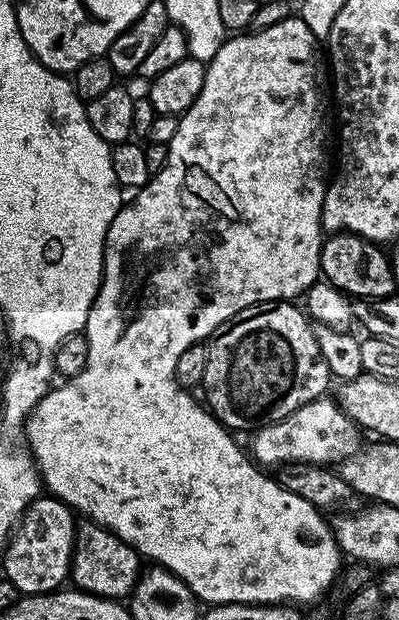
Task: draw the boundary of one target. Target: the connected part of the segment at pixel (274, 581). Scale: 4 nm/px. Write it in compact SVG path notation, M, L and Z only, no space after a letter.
M290 16L279 24L271 24L262 30L241 32L225 38L214 58L206 65L203 92L199 92L195 104L191 104L191 108L177 119L177 131L169 142L167 164L160 172L152 175L146 186L132 195L133 202L126 201L115 220L111 220L111 228L105 237L105 268L101 272L101 286L97 290L83 331L87 340L87 364L83 364L83 372L79 372L79 376L74 378L64 379L60 383L62 386L54 385L49 389L41 397L39 404L33 406L33 411L25 422L25 441L37 463L37 473L41 476L44 489L74 511L82 510L86 519L121 538L142 559L150 558L150 563L163 566L179 576L179 580L187 584L193 597L205 604L313 604L333 581L338 581L339 571L342 569L343 555L326 515L303 500L303 496L295 496L295 492L283 488L276 477L268 478L265 475L268 473L246 451L244 454L237 447L237 442L233 439L236 437L200 401L197 403L189 395L192 393L180 386L175 376L175 364L179 364L179 356L183 356L183 352L187 352L187 348L191 348L196 342L205 342L216 334L217 329L228 318L235 316L243 308L256 306L259 302L296 299L296 294L304 295L318 281L323 241L321 209L327 179L331 174L331 106L327 101L326 83L325 86L321 83L323 58L322 55L321 58L317 55L317 47L318 39L300 16Z

